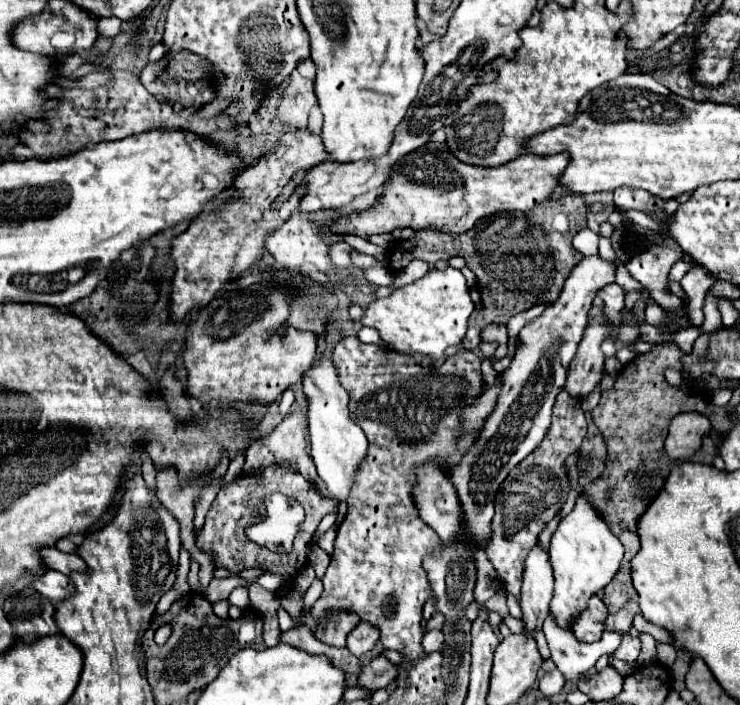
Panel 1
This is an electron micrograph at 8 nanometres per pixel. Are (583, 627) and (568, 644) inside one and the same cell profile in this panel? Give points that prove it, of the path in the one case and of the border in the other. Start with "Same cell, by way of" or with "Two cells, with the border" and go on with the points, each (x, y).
Two cells, with the border (570, 629), (575, 638), (579, 642), (584, 643), (597, 642), (597, 640), (602, 638), (603, 632), (606, 629)

